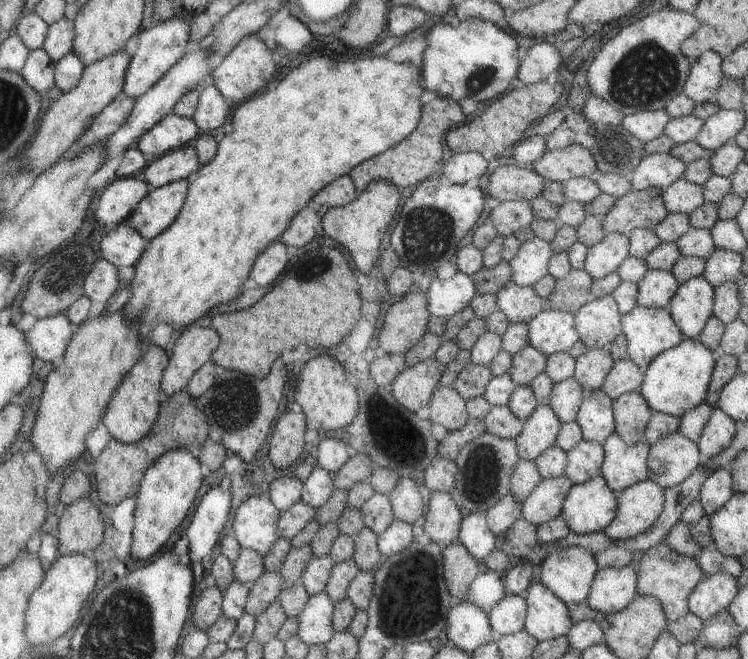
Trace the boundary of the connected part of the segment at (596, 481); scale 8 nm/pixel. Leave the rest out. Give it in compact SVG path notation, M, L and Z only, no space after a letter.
M600 474L581 484L574 484L562 502L561 518L570 532L584 535L603 530L615 516L617 495Z

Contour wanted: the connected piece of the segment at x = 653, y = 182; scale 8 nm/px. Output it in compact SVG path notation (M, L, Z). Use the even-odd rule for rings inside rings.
M669 153L646 154L628 176L631 189L633 191L641 191L647 187L664 189L680 178L685 165Z

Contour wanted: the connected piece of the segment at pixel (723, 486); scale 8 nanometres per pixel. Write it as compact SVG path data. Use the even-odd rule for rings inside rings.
M729 467L715 469L705 478L698 490L698 499L704 514L711 516L713 512L729 500L732 493Z

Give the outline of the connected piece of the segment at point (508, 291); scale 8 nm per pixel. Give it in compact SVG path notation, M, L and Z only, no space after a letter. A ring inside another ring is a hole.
M507 281L495 292L496 308L507 318L509 323L526 323L541 312L542 300L531 290Z

